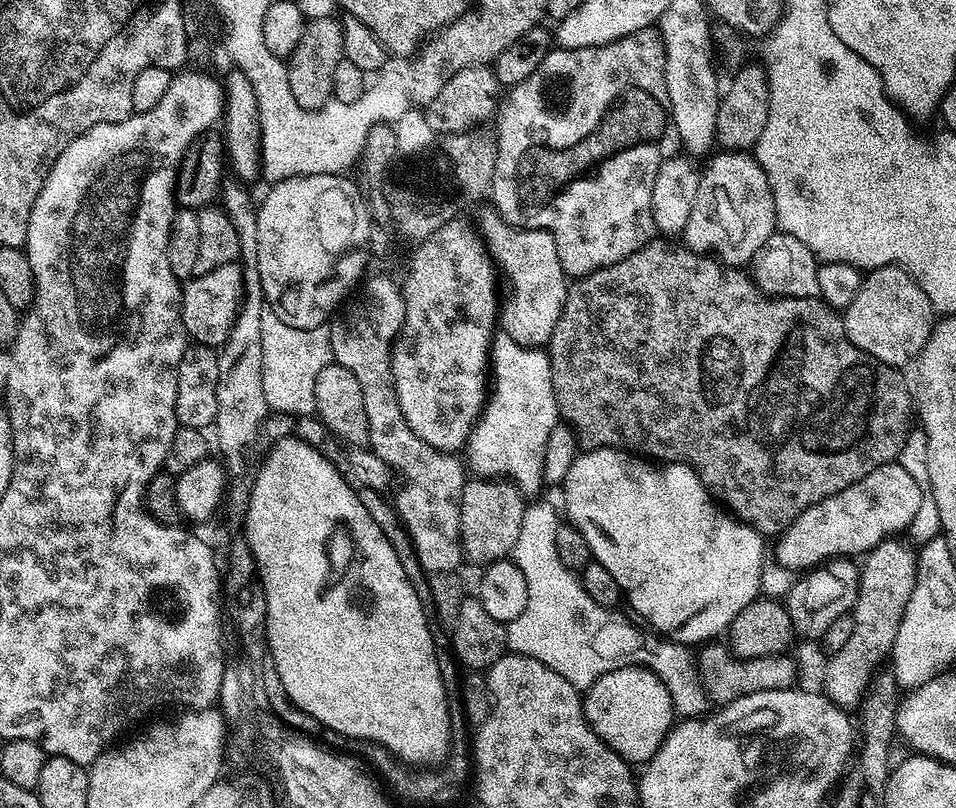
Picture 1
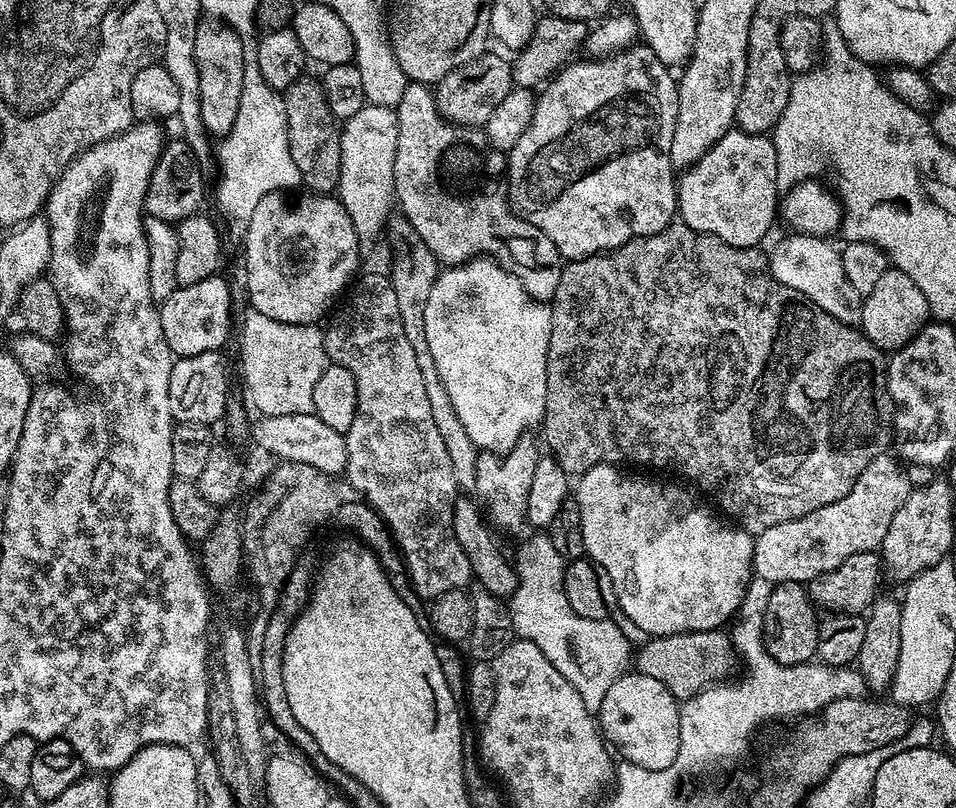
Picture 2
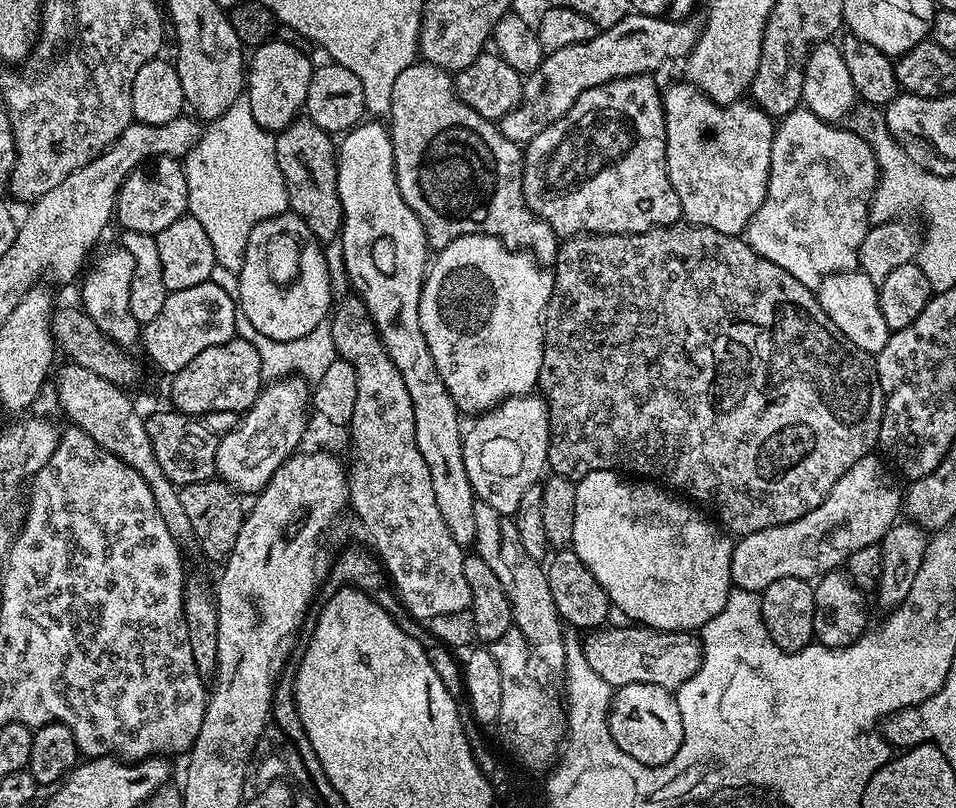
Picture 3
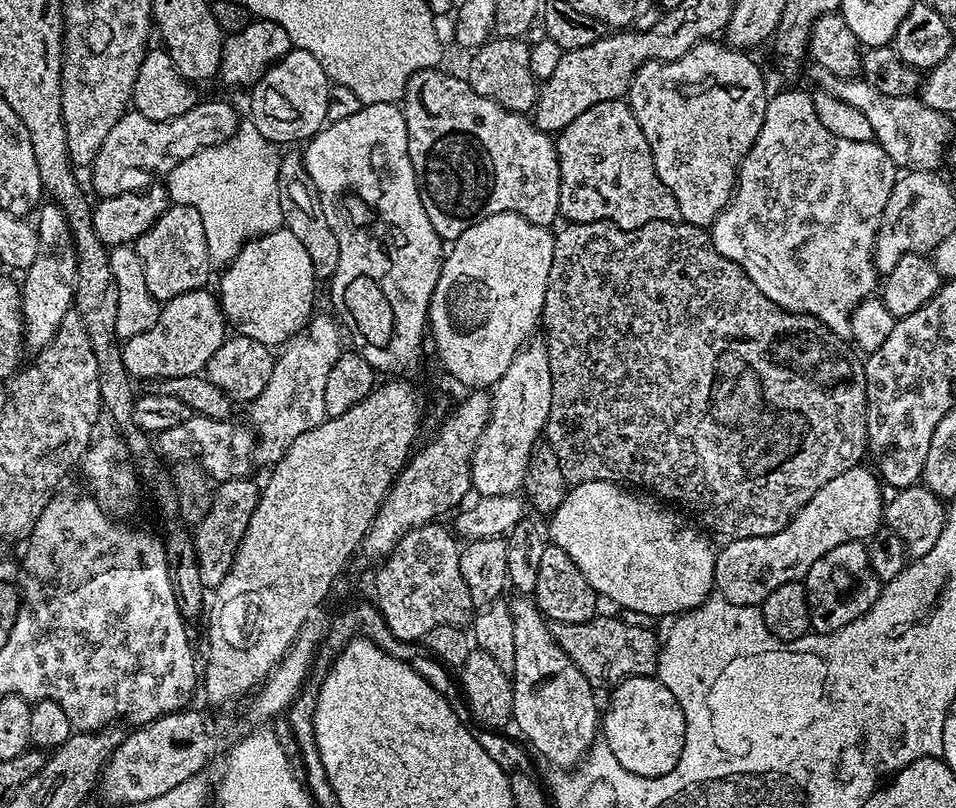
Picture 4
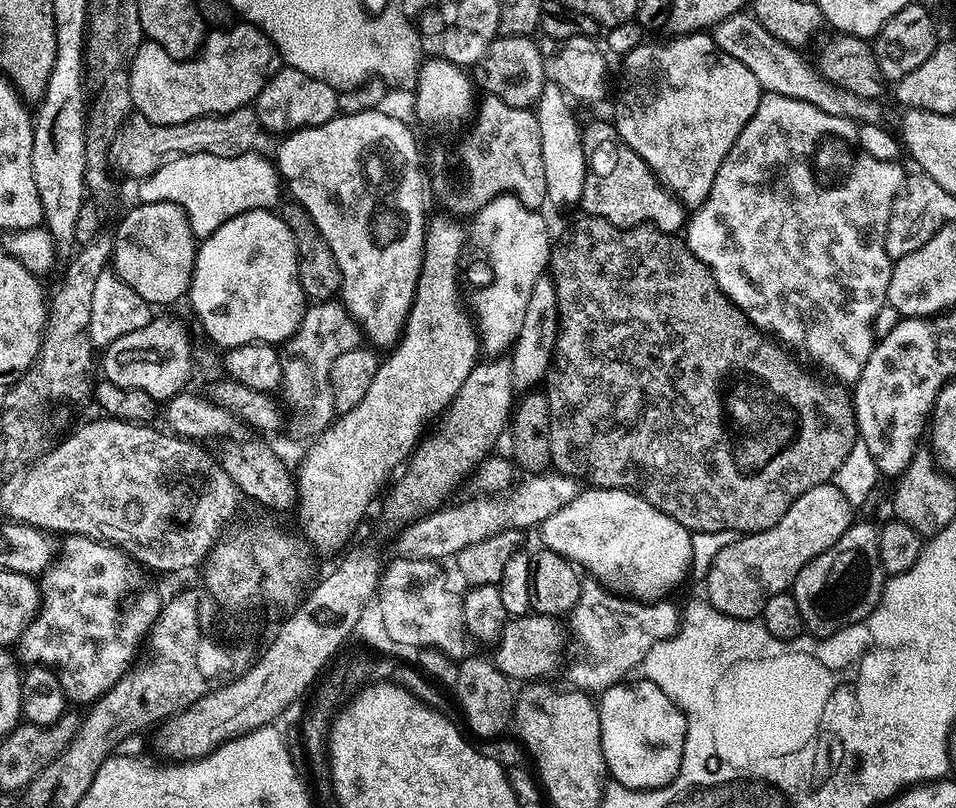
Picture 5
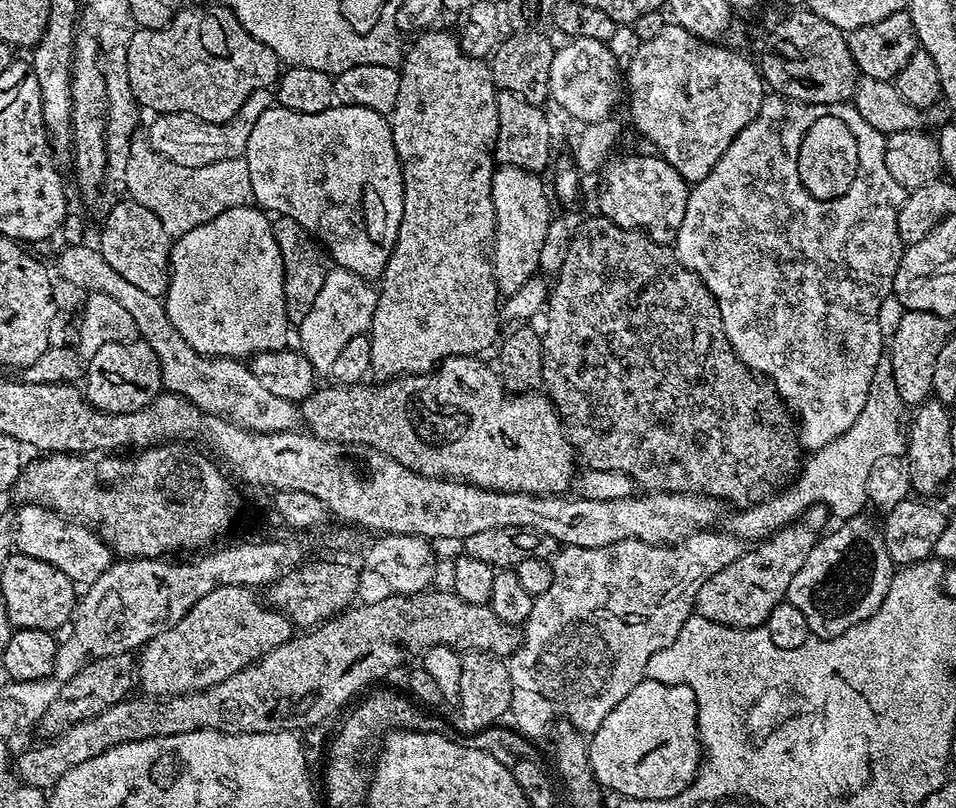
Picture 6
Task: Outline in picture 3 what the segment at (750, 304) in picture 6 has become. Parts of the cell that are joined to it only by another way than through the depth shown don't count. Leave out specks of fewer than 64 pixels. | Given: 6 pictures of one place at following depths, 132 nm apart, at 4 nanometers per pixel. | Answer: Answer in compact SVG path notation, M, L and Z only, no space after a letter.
M803 106L783 117L775 129L766 198L762 206L758 206L754 218L750 218L746 239L759 256L786 270L808 288L815 289L823 277L851 272L859 265L862 238L866 238L870 227L870 201L880 171L874 152L857 132L851 127L837 126L818 118Z

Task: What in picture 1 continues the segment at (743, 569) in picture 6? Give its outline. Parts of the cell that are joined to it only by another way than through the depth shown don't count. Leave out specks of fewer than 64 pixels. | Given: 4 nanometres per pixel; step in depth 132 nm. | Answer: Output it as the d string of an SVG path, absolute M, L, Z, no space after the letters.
M900 462L870 470L866 478L807 508L790 527L779 533L775 541L775 563L784 570L811 570L833 558L856 558L871 552L882 541L903 533L900 532L903 528L904 531L911 529L914 514L918 514L918 506L922 506L926 494L922 484L921 488Z

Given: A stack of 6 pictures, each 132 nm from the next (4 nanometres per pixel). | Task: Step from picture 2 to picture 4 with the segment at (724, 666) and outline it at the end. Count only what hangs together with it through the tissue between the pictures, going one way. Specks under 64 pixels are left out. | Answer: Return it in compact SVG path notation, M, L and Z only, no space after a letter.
M597 614L592 620L573 624L551 625L558 646L586 674L586 678L597 689L611 690L617 684L632 676L652 676L658 668L658 643L656 636L648 628L615 620L612 616Z

